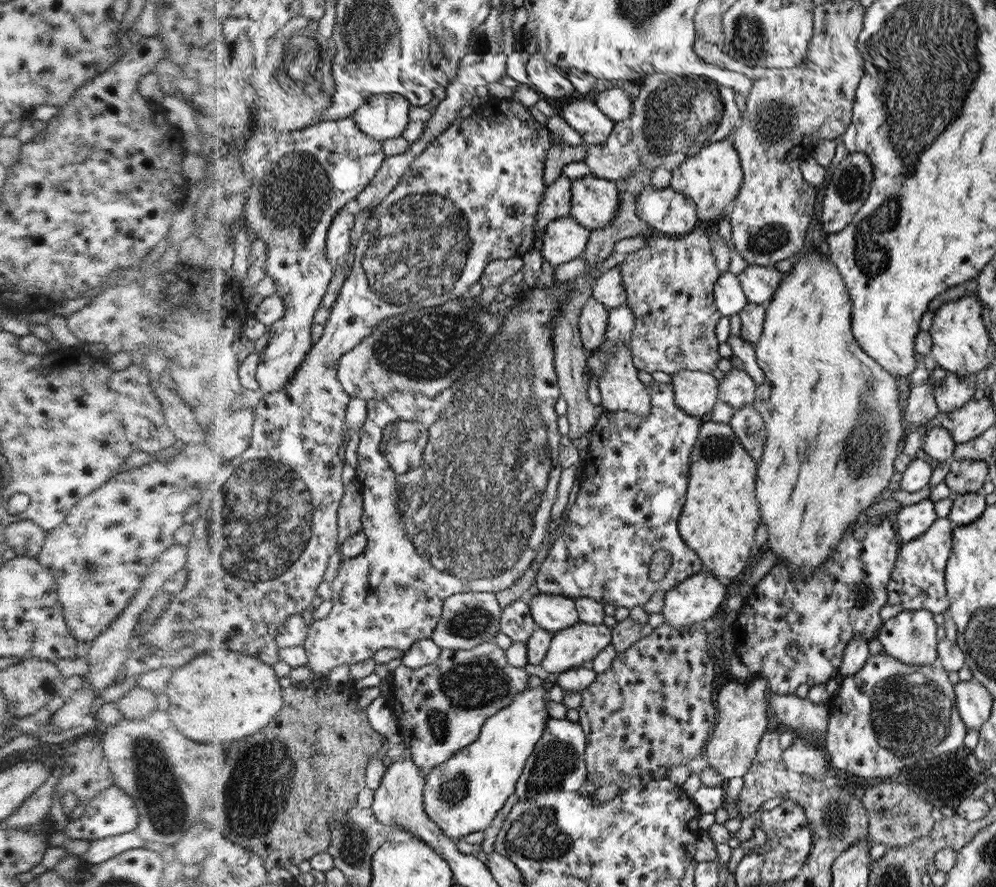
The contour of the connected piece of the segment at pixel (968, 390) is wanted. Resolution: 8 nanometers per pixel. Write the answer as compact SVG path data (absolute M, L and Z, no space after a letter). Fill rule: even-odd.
M948 372L941 385L936 386L933 392L939 412L958 410L972 399L980 376L980 374L958 376Z

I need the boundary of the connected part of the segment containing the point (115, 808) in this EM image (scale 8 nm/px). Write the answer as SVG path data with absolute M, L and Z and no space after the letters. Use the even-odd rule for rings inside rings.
M116 784L99 792L85 808L80 819L66 824L67 838L94 841L136 830L138 826L136 805Z

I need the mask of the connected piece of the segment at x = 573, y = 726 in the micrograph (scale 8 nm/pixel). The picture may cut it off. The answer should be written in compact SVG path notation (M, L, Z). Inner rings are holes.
M550 717L542 738L536 742L534 752L524 763L516 783L515 793L520 800L542 793L570 792L587 783L586 736L578 723Z

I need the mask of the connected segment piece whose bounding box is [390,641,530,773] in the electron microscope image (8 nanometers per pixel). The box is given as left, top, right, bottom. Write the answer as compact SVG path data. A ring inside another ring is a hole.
M494 641L483 642L470 650L443 649L441 657L434 664L421 669L402 664L391 675L394 694L391 694L390 700L400 722L404 722L404 730L408 730L408 744L413 750L413 758L425 773L450 761L460 750L476 742L488 718L526 691L530 678L524 668L512 666L507 661L506 651Z

